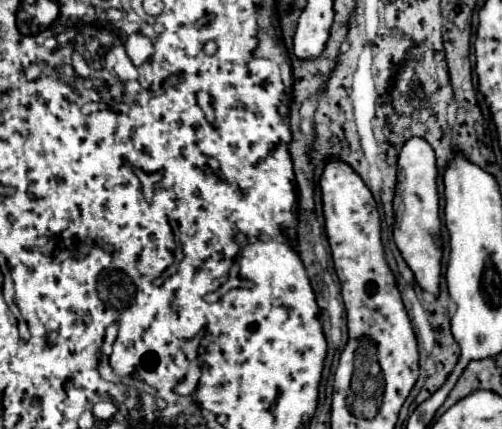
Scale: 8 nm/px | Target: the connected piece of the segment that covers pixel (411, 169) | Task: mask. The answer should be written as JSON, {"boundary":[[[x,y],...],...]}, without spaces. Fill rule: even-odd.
{"boundary":[[[409,138],[399,152],[397,188],[393,208],[399,212],[393,226],[393,240],[415,274],[417,284],[431,294],[439,294],[441,280],[441,220],[437,194],[435,152],[423,138]]]}

